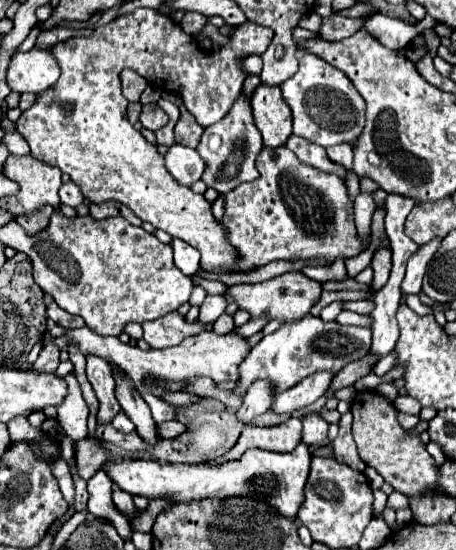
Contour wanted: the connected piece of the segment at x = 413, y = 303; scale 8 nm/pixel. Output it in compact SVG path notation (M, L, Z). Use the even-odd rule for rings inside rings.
M406 294L406 296L402 296L402 298L404 298L404 302L406 302L416 314L430 314L430 312L432 312L430 306L424 306L424 304L420 302L418 294Z

